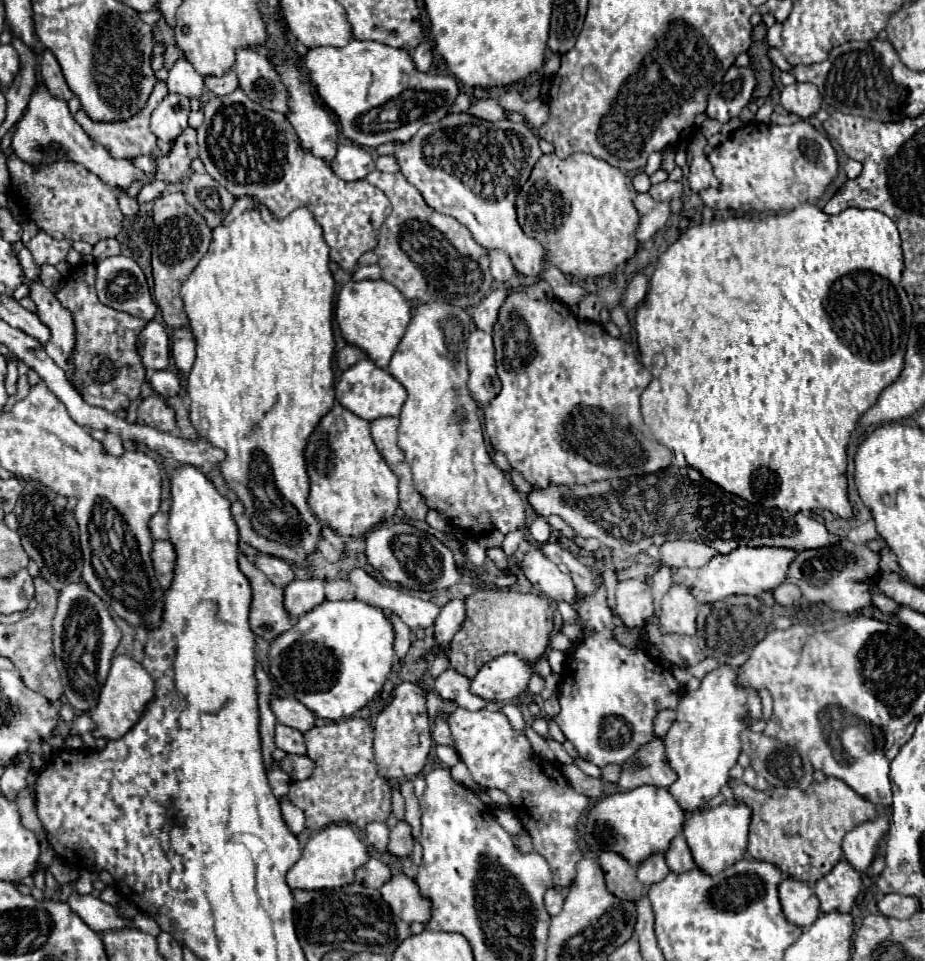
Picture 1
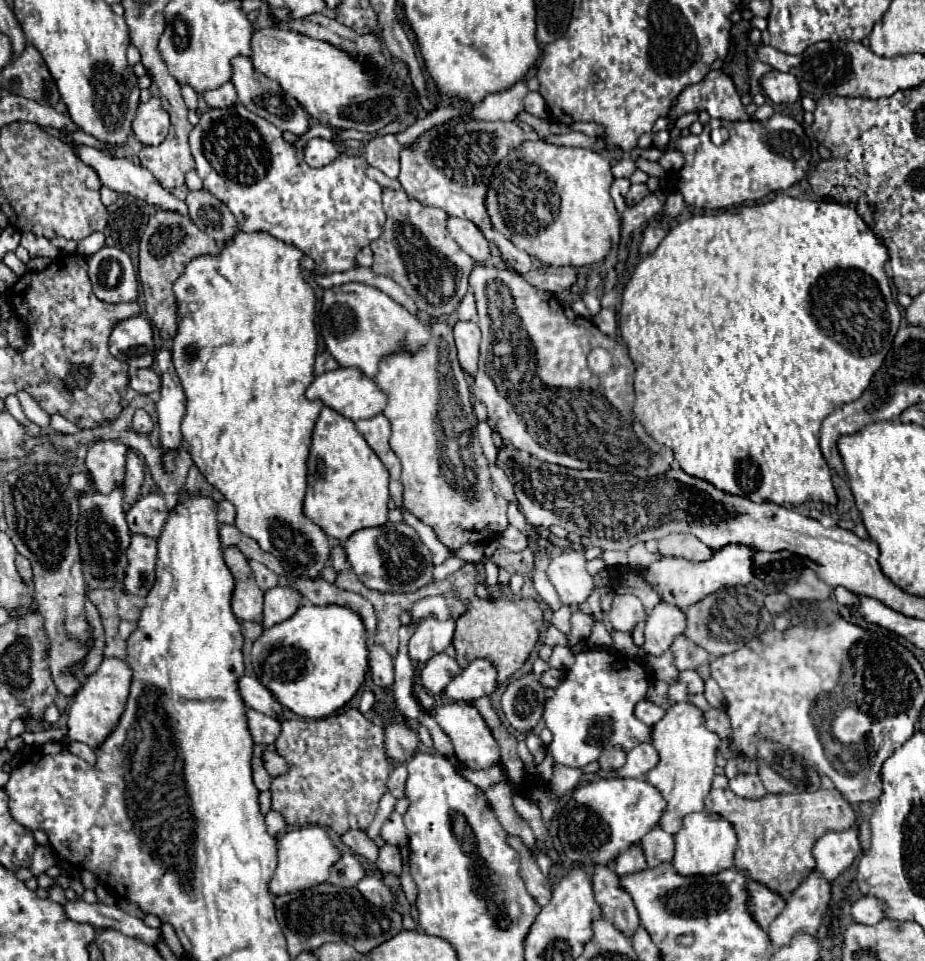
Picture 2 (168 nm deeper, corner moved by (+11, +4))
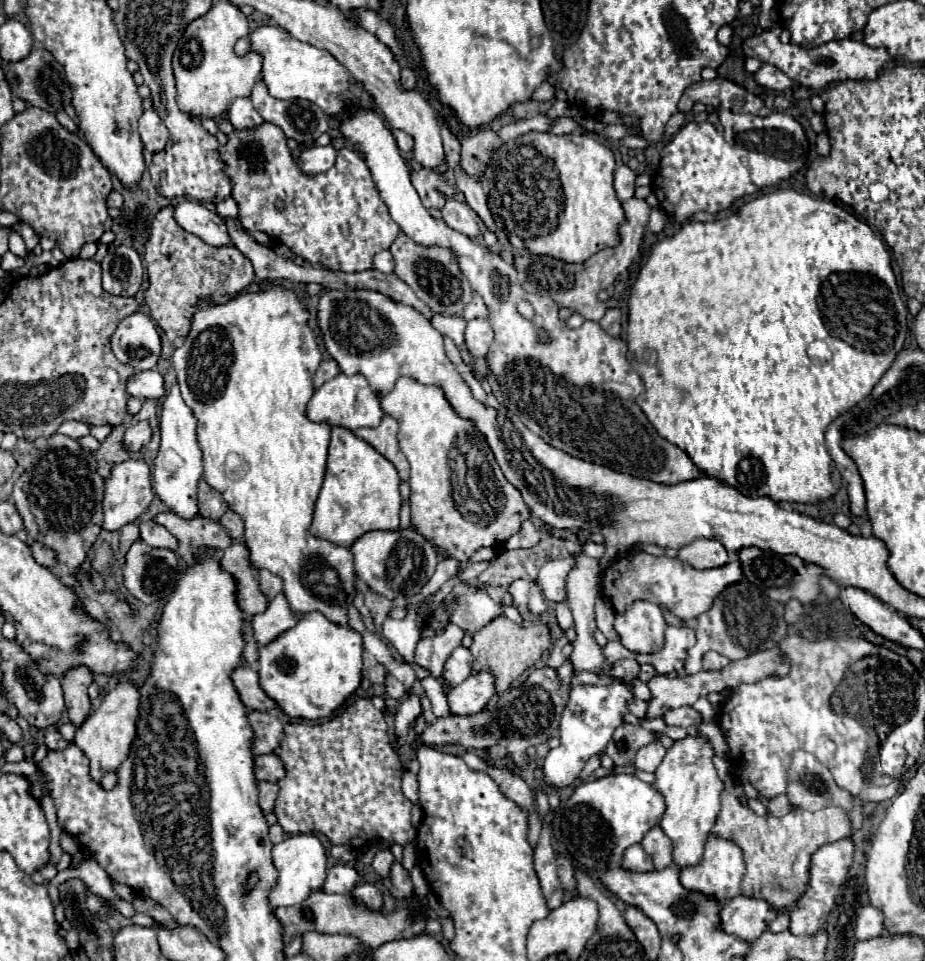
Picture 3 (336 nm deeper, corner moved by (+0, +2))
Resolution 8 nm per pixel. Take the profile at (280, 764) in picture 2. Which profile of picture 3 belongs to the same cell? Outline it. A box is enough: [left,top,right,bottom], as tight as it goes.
[255,754,285,782]

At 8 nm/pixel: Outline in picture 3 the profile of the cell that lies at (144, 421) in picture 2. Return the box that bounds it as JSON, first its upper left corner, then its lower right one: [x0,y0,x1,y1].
[123,422,151,452]

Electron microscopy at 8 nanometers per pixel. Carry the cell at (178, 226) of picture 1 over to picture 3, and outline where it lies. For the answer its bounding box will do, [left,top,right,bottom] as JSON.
[145,206,255,342]

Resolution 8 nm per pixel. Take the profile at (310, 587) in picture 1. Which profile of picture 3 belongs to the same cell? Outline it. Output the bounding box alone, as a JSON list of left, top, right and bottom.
[251,594,297,646]

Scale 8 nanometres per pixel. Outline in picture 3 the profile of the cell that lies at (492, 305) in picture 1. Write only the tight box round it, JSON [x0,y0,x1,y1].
[463,294,487,320]

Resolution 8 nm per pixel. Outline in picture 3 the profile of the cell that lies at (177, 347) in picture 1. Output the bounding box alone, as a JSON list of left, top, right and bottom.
[153,384,203,520]

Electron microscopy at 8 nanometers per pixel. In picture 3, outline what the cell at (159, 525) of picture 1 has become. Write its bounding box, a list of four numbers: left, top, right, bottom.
[139,520,177,550]

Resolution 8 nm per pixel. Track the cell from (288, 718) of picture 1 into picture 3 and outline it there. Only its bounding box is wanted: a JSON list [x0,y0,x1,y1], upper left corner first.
[231,666,275,710]

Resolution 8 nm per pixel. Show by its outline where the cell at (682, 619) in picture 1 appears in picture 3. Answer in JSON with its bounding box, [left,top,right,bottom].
[635,626,695,678]

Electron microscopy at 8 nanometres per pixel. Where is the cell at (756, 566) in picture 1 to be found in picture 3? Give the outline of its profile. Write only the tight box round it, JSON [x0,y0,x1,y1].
[603,552,743,620]

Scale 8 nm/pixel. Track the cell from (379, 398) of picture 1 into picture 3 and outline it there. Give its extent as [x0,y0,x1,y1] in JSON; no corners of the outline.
[307,374,383,430]

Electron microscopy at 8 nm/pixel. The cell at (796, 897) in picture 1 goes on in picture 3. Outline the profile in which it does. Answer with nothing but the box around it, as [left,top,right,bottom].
[719,894,775,942]

